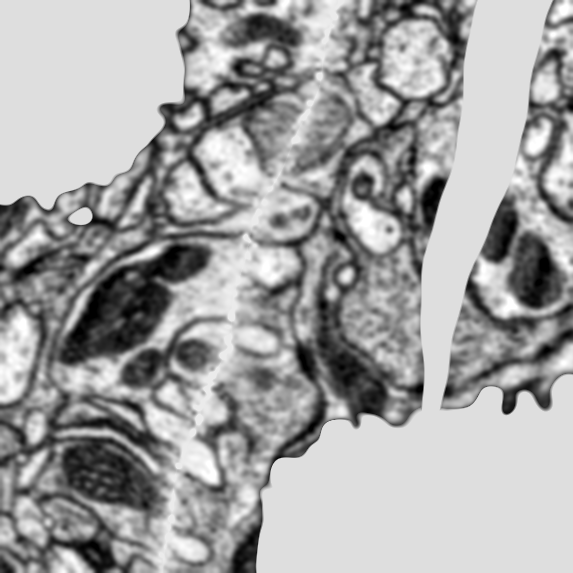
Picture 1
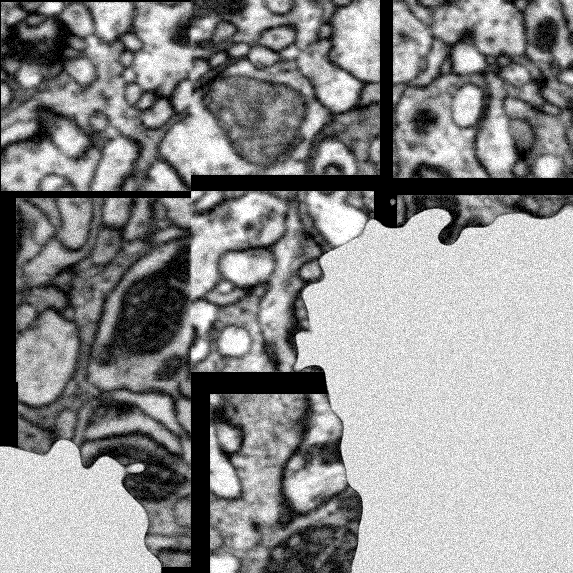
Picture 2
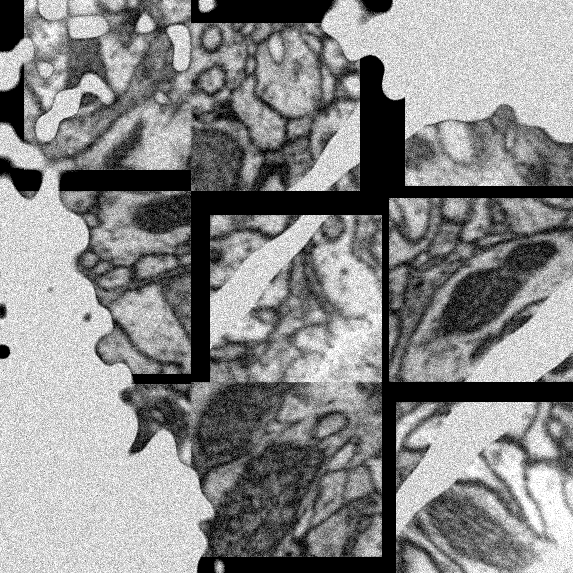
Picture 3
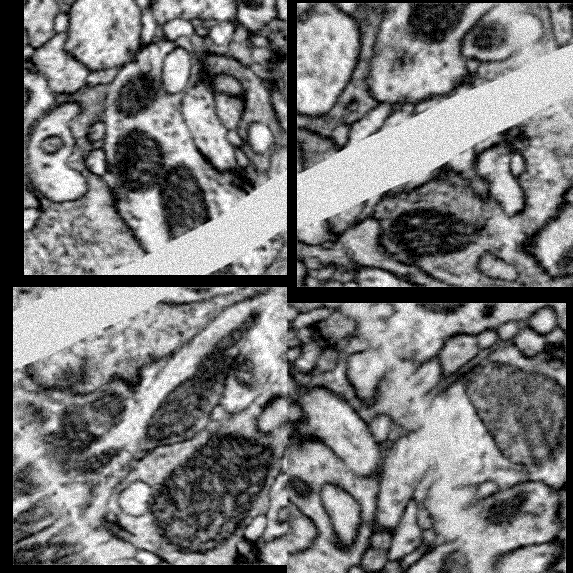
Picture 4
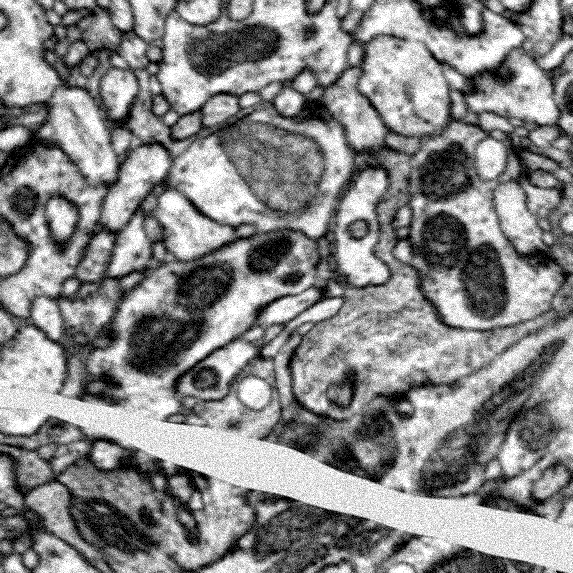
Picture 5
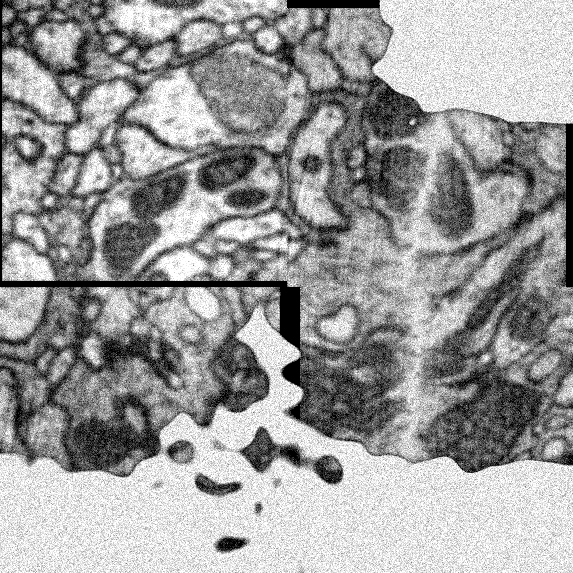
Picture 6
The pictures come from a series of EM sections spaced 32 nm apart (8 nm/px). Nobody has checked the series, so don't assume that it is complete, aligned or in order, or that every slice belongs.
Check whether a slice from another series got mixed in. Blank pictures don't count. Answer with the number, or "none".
none

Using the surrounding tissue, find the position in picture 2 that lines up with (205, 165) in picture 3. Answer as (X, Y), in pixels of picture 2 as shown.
(265, 115)

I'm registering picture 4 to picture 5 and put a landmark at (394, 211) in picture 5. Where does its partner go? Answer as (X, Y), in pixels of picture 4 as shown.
(87, 128)

